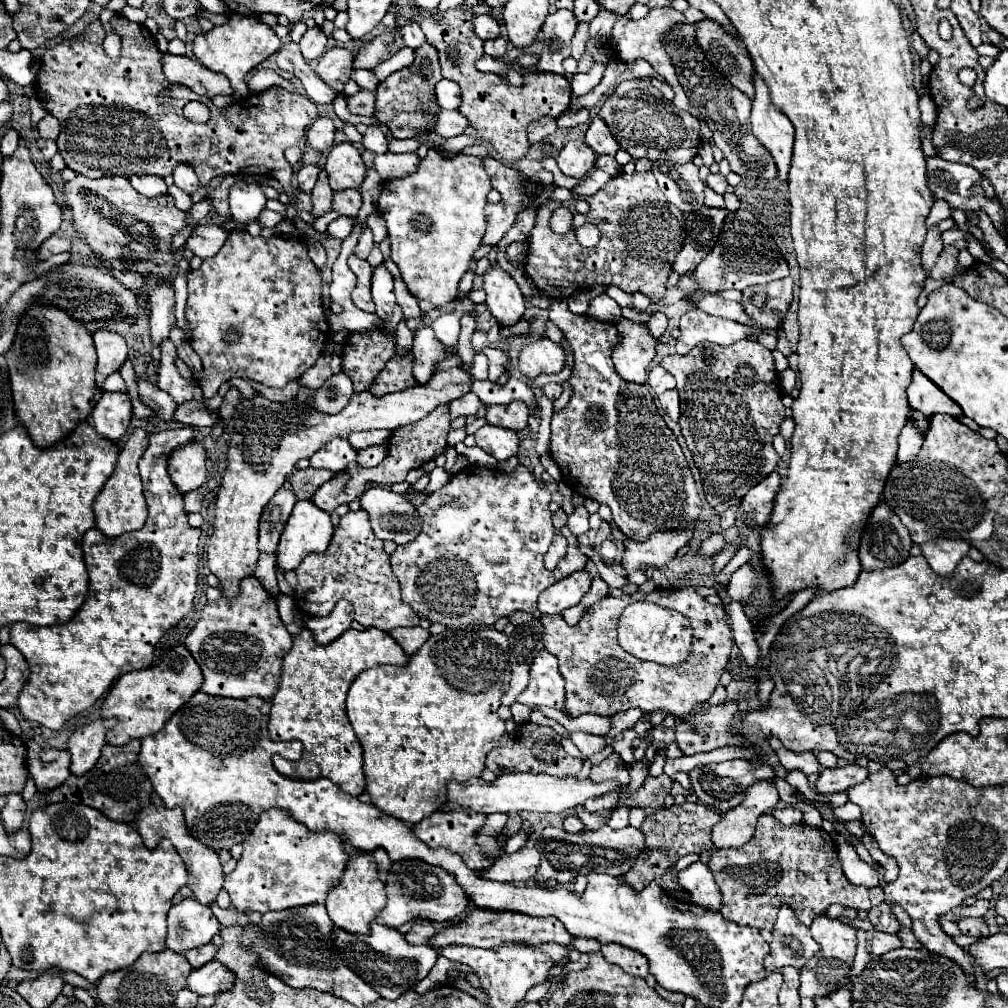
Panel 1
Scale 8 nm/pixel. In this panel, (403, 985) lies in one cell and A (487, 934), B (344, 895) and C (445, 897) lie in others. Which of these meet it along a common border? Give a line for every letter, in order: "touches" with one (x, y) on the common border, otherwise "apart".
A: touches (433, 948)
B: touches (356, 933)
C: touches (385, 924)

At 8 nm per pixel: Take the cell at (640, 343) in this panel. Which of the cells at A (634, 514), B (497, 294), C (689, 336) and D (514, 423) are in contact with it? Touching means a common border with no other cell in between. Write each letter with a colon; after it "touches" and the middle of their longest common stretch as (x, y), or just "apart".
A: touches (614, 364)
B: apart
C: apart
D: apart

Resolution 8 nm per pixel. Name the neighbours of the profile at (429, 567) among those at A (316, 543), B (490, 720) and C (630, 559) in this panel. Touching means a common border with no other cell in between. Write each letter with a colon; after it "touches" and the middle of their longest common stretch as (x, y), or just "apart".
A: apart
B: touches (459, 628)
C: apart

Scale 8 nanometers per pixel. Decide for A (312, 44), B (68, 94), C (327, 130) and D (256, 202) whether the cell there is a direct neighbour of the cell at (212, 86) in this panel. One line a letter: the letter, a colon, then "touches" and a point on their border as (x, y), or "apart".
A: apart
B: touches (190, 89)
C: apart
D: apart

